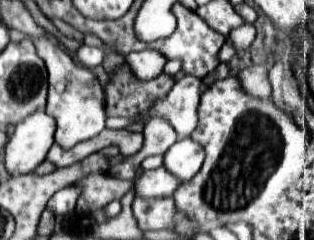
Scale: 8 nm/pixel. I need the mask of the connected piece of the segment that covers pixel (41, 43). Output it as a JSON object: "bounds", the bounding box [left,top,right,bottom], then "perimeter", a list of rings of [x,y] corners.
{"bounds":[36,36,106,150],"perimeter":[[[50,36],[36,38],[38,56],[46,62],[48,68],[48,104],[46,114],[56,120],[56,144],[64,150],[98,136],[104,130],[106,112],[104,112],[104,92],[94,72],[76,64]]]}

